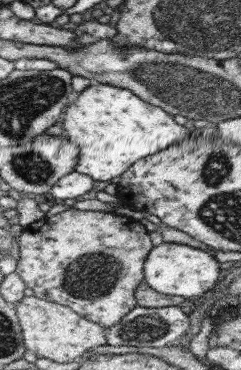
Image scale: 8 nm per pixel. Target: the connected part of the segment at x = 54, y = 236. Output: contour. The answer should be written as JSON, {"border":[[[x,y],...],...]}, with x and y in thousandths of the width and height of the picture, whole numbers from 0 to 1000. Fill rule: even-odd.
{"border":[[[303,559],[100,611],[71,657],[66,735],[145,803],[274,824],[436,886],[573,824],[556,786],[598,759],[602,700],[635,673],[618,627],[577,595]]]}

